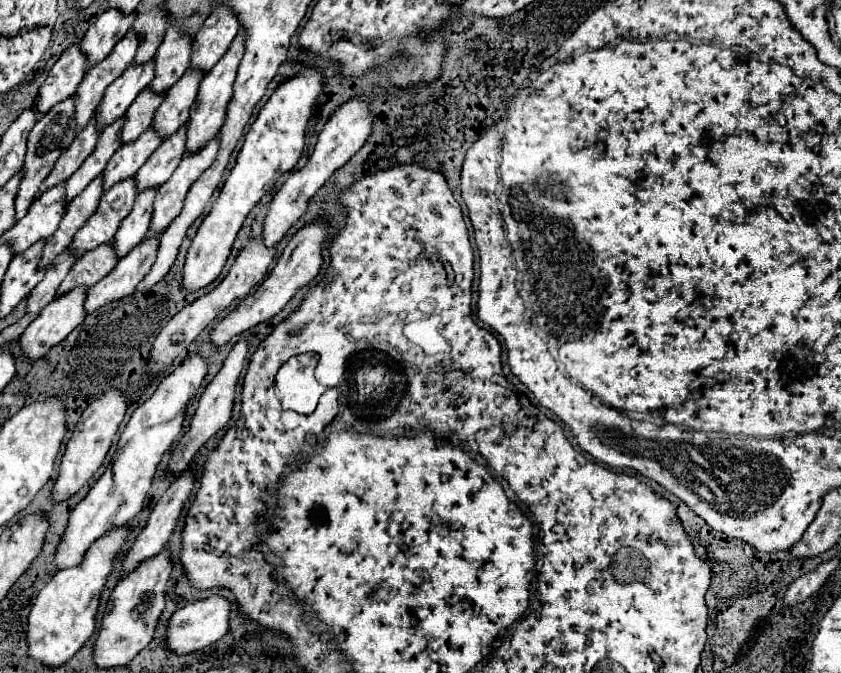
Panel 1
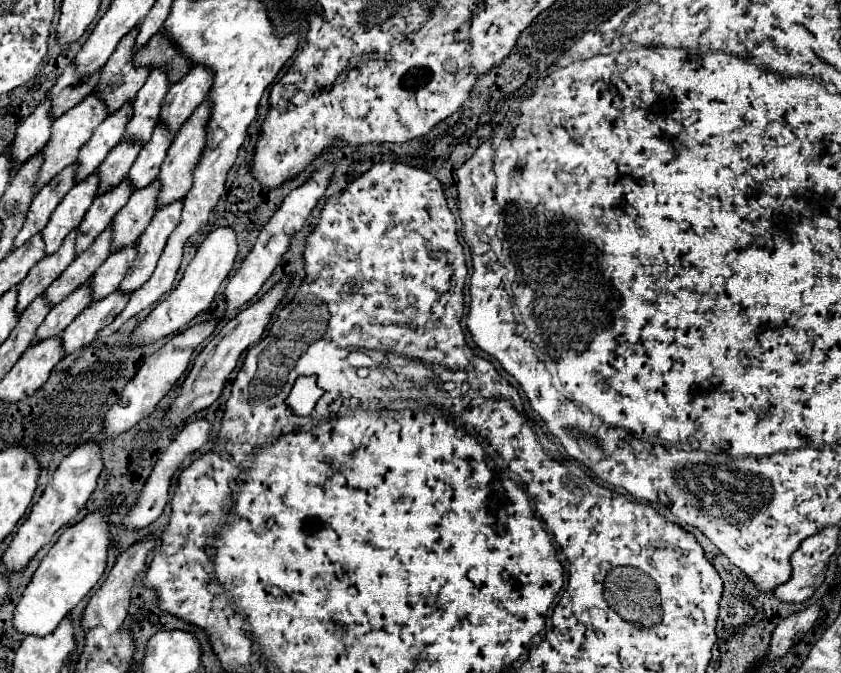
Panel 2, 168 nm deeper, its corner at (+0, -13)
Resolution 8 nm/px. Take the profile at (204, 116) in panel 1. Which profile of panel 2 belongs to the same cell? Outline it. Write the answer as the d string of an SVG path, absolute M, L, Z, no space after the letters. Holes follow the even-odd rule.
M208 100L202 102L202 106L196 108L194 114L182 124L182 128L178 130L174 142L170 144L166 160L162 162L162 168L160 168L160 174L158 174L158 182L160 182L160 192L158 192L158 198L156 198L158 208L168 206L176 200L182 200L186 196L186 192L190 190L192 170L194 170L198 154L204 150L204 142L206 142L206 124L208 124L208 118L210 118L210 108L212 106L210 106Z

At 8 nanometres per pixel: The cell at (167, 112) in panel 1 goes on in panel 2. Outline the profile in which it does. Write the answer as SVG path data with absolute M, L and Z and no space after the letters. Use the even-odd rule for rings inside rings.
M158 124L148 146L142 146L136 162L132 164L128 172L128 184L132 190L140 190L144 186L150 186L156 180L156 174L160 172L160 164L164 160L164 154L168 152L168 146L172 144L172 134Z

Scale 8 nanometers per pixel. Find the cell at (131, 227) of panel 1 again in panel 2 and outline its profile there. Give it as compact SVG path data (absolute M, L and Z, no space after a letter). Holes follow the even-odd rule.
M136 244L128 246L128 250L114 252L108 256L108 260L94 272L88 286L92 292L92 302L98 302L106 298L108 294L116 292L116 286L120 284L120 278L130 270L136 256Z

